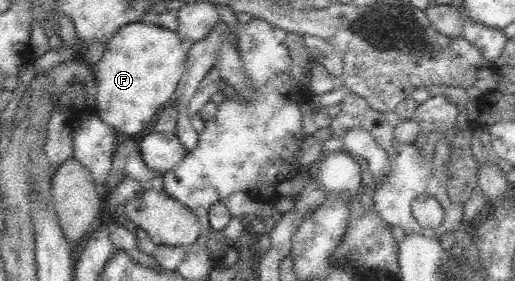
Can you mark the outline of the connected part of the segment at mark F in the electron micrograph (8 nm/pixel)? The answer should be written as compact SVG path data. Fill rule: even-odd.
M134 22L117 29L107 42L106 50L94 68L96 80L95 112L117 134L134 137L145 128L151 128L161 108L173 97L182 78L187 52L182 48L183 40L176 31L166 30L146 22Z

